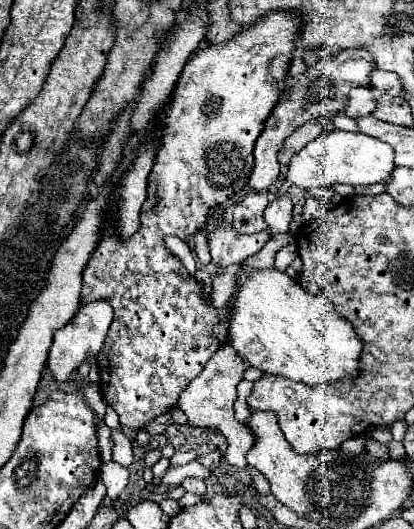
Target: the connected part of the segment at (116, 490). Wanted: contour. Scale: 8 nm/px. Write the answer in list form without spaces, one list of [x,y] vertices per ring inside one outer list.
[[[111,461],[102,466],[100,476],[106,487],[106,495],[103,499],[104,505],[113,505],[114,501],[128,484],[129,475],[127,468],[122,467],[116,461]]]

